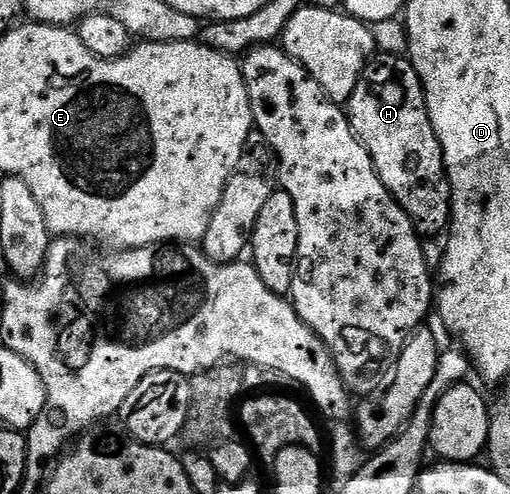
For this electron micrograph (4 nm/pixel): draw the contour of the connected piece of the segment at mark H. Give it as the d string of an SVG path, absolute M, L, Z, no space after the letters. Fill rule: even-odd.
M398 53L393 54L375 54L367 63L356 89L352 89L352 97L344 104L344 110L355 137L362 142L364 149L368 149L380 181L384 181L390 196L413 221L415 231L422 237L441 236L450 226L450 182L446 176L442 146L436 137L436 129L432 129L432 121L426 108L426 90L422 87L416 69L409 58Z

